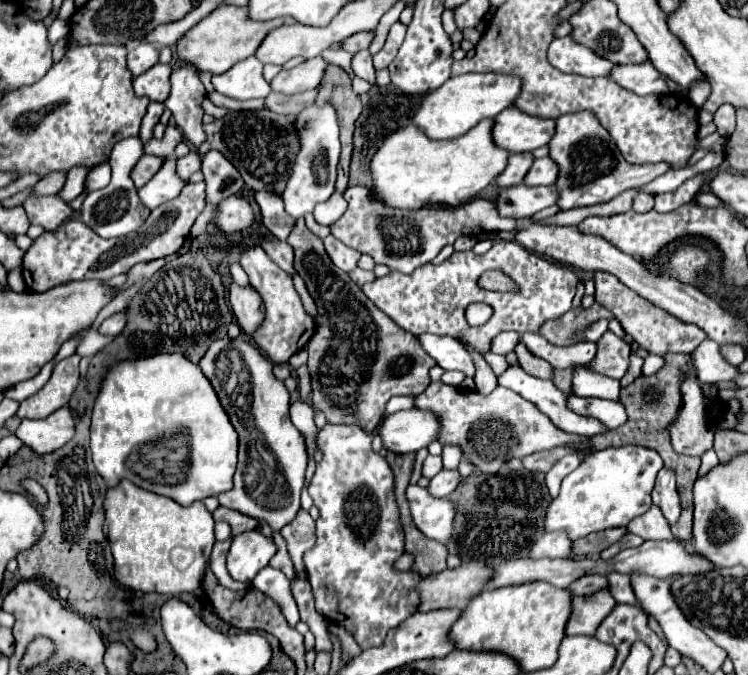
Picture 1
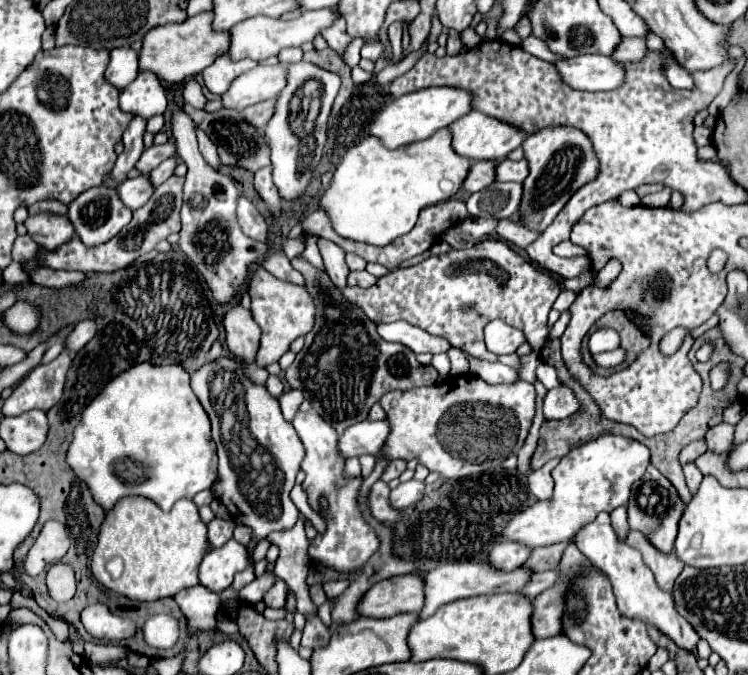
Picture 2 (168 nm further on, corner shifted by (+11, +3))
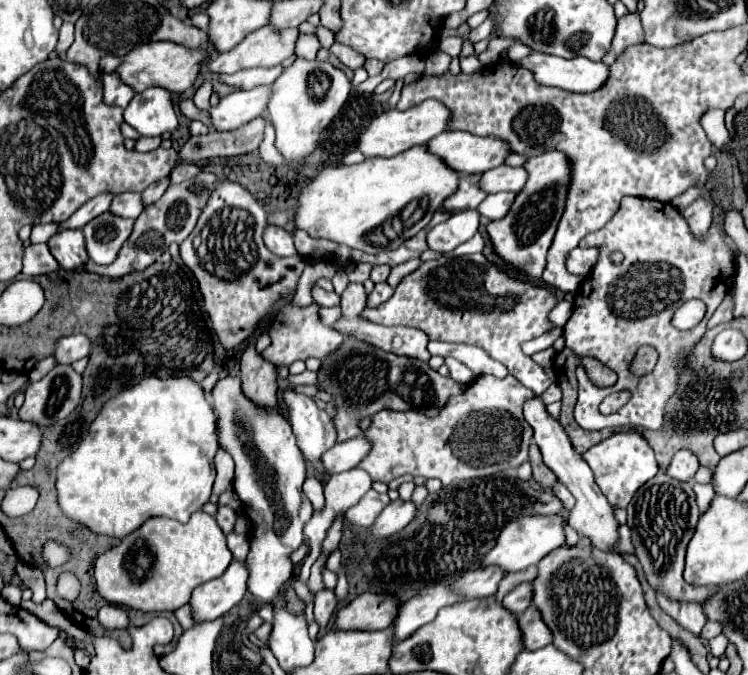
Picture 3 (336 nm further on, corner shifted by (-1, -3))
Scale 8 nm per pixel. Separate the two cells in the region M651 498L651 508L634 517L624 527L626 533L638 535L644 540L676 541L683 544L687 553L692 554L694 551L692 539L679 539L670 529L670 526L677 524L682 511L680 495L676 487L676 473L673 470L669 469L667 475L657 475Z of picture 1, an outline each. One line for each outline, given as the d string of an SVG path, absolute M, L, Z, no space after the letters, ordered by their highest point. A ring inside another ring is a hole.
M669 469L667 475L657 475L651 498L652 504L663 512L664 520L667 520L668 525L675 526L682 508L676 487L676 473L673 470Z
M654 504L645 513L634 517L624 528L626 533L638 535L638 537L642 537L644 540L676 541L683 544L687 553L692 554L694 551L692 539L682 540L676 537L676 534L671 532L667 520L664 520L663 512L660 512L659 507L656 507Z

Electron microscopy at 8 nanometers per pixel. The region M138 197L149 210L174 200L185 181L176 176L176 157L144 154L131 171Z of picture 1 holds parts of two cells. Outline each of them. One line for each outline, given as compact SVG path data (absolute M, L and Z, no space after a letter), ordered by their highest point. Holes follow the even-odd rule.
M144 154L131 171L131 179L133 179L135 188L138 191L140 187L146 185L163 166L166 157L159 157L158 155Z
M176 157L166 158L159 171L139 188L138 197L147 209L153 210L178 197L185 184L176 176Z

